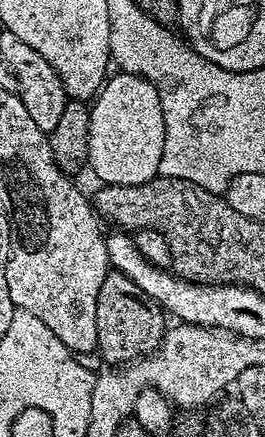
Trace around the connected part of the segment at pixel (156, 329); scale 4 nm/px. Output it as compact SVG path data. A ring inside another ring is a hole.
M107 272L101 291L97 291L97 352L100 358L108 366L119 367L150 354L163 339L163 317L164 310L146 297L129 275Z

